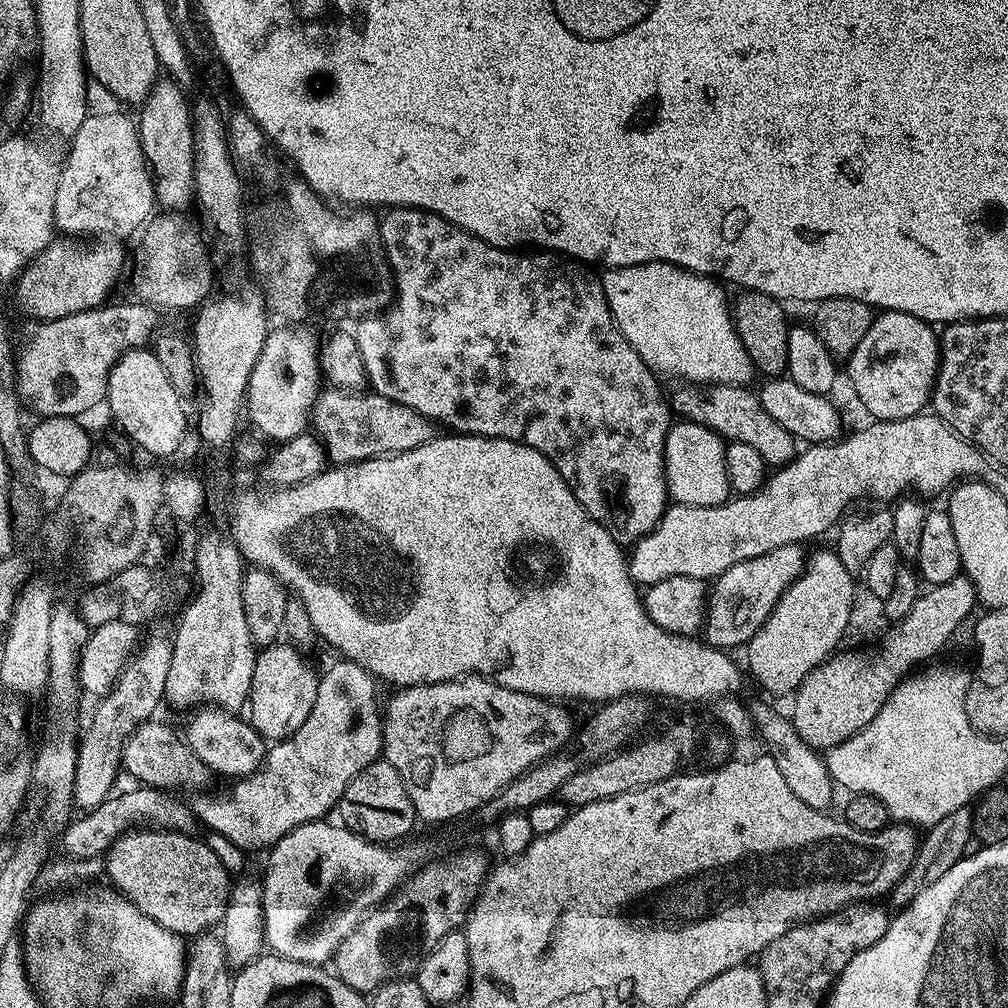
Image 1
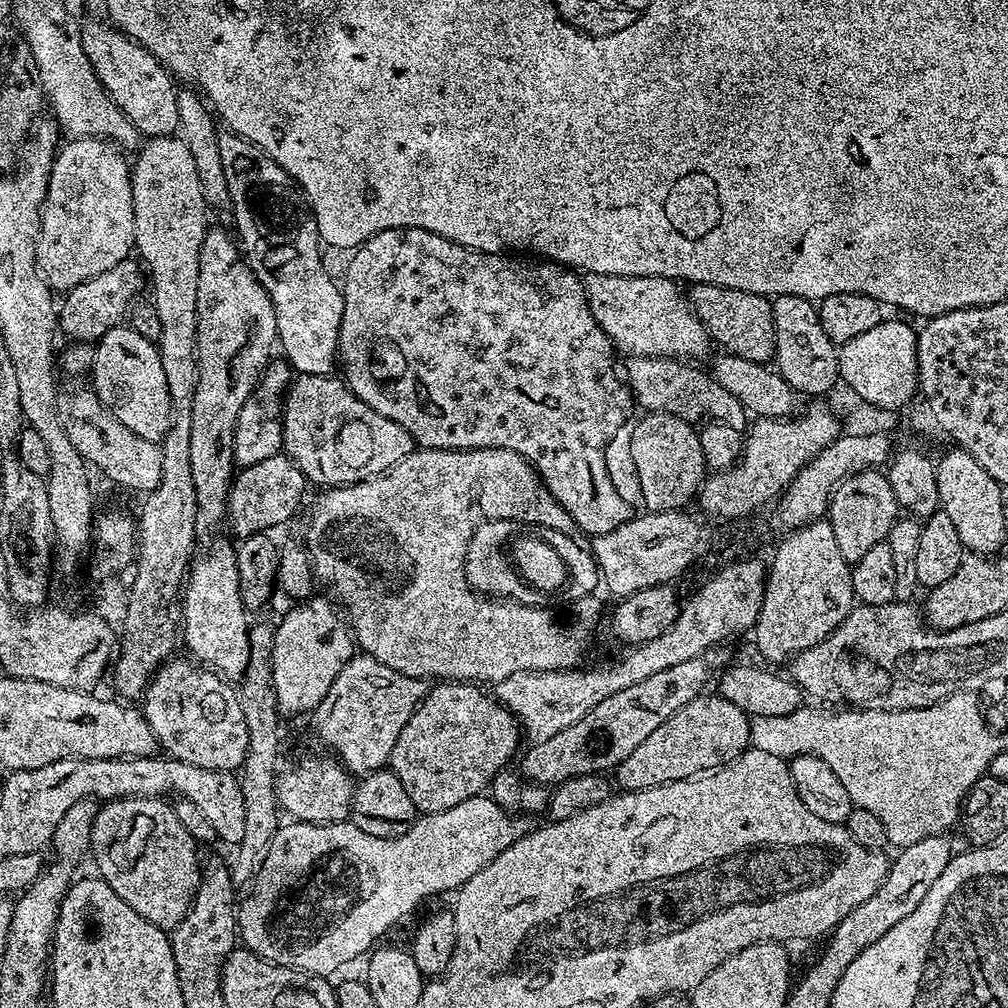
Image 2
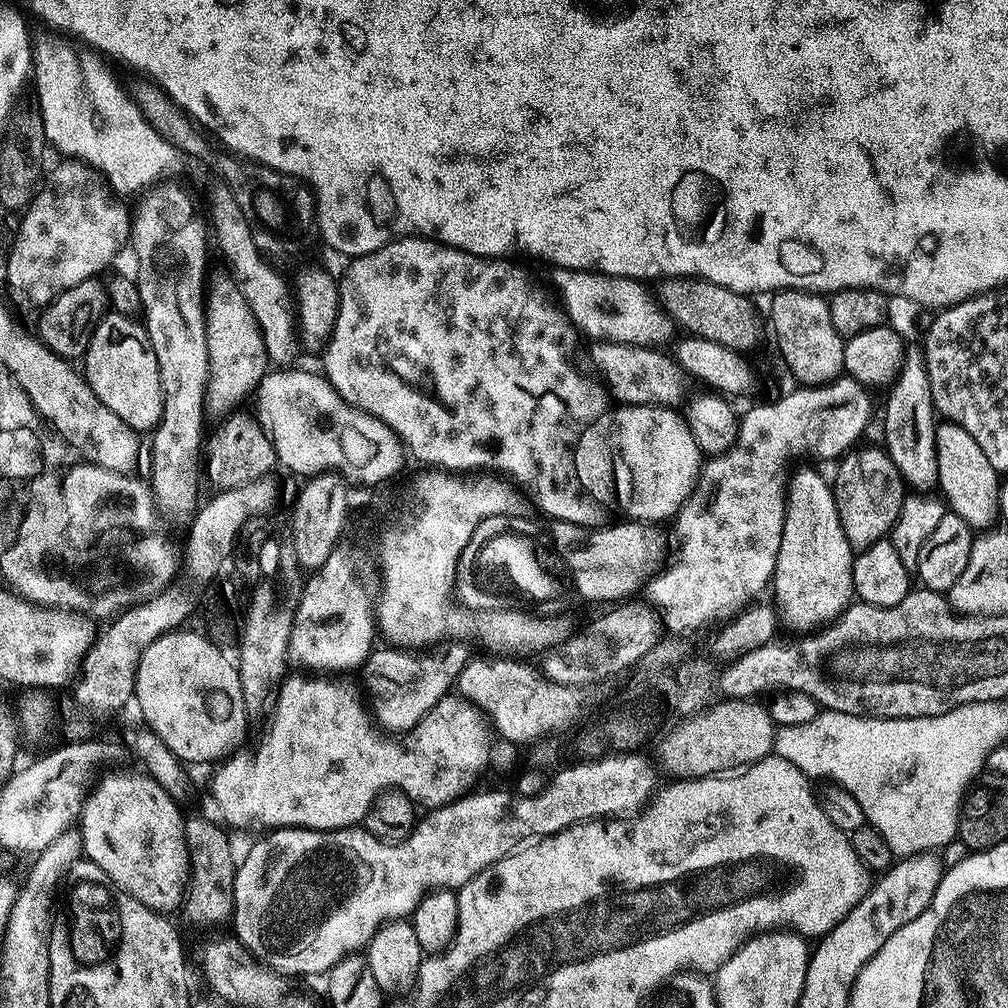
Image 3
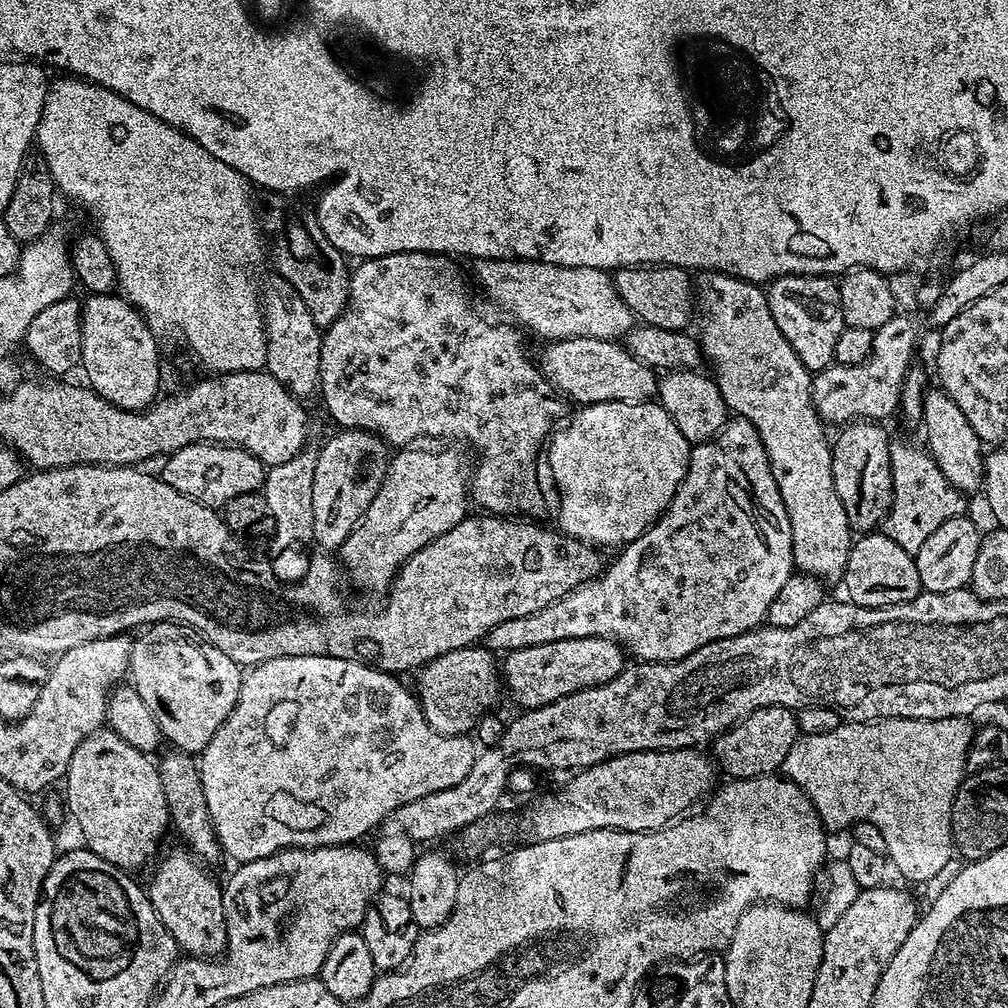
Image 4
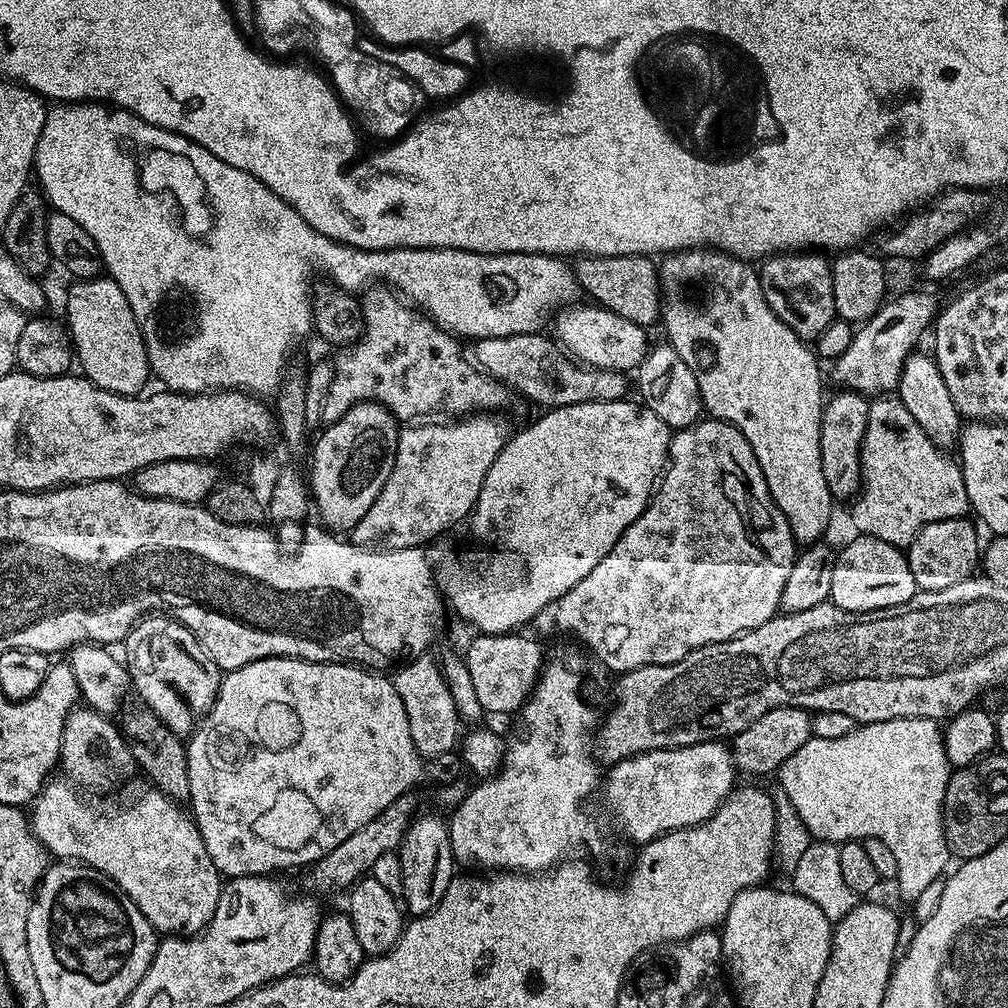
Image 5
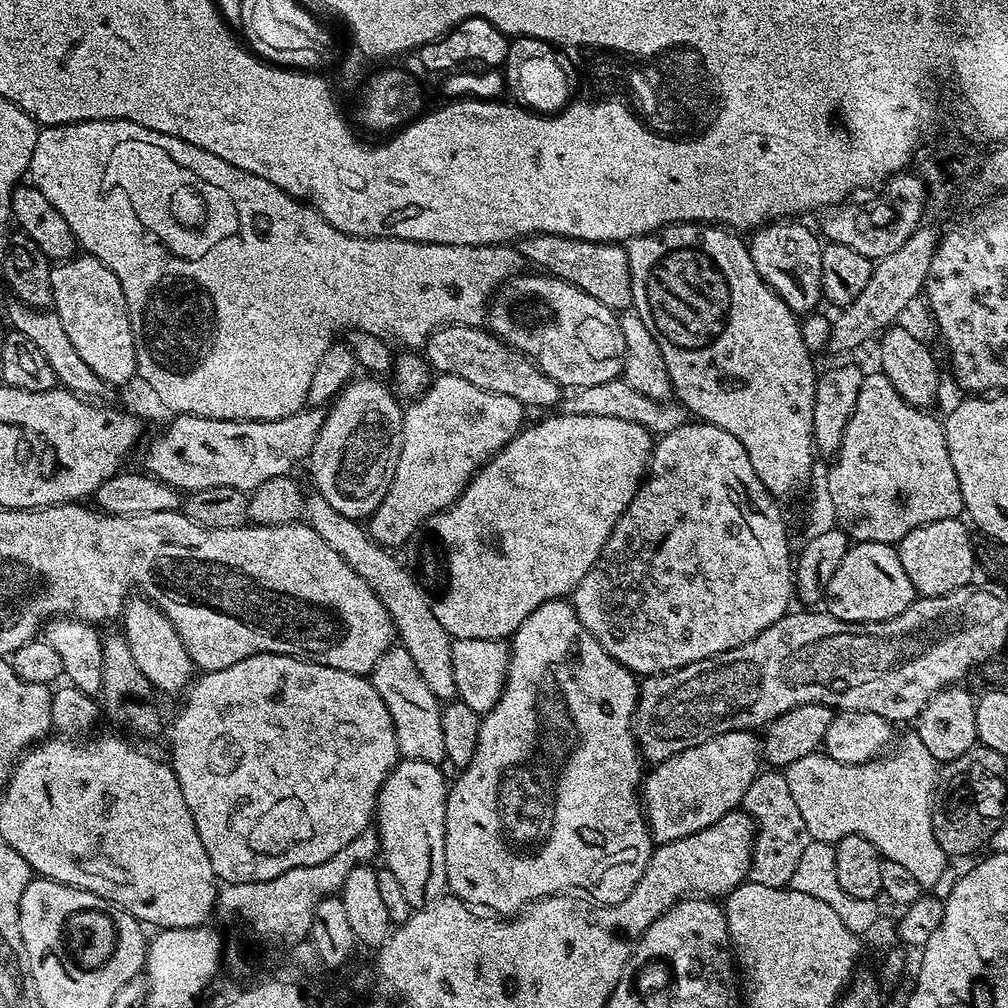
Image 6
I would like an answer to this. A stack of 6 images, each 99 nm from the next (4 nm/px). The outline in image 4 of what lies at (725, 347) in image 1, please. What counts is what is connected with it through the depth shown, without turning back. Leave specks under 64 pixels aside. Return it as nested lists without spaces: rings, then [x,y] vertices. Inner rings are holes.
[[[476,260],[474,266],[485,294],[502,311],[512,312],[511,319],[521,329],[529,328],[544,342],[575,336],[616,342],[634,327],[630,306],[622,302],[613,277],[603,268],[558,266],[541,260]]]

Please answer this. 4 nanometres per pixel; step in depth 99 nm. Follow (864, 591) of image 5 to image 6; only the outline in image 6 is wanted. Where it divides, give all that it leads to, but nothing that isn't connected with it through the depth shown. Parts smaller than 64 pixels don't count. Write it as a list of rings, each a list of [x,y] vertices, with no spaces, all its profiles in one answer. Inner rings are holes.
[[[856,542],[849,547],[842,566],[830,578],[826,611],[847,624],[881,624],[902,614],[917,599],[917,592],[902,570],[899,551],[882,542]]]

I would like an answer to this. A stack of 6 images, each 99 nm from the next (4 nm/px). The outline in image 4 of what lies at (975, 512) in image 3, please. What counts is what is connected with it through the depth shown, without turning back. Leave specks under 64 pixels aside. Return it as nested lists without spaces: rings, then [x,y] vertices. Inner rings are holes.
[[[932,386],[924,394],[924,436],[928,439],[926,451],[932,461],[942,470],[942,474],[951,484],[962,493],[979,493],[984,483],[984,461],[985,453],[980,453],[982,442],[978,434],[974,434],[974,426],[966,422],[966,414],[958,410],[955,402],[947,396],[944,389],[939,386]]]

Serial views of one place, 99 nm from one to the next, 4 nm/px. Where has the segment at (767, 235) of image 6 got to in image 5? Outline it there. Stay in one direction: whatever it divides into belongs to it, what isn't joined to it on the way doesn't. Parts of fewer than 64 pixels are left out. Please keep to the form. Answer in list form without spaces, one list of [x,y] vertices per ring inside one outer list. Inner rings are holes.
[[[812,250],[786,252],[767,257],[758,268],[762,294],[770,310],[806,342],[815,342],[822,330],[837,319],[832,265],[829,257],[824,256],[827,255]]]

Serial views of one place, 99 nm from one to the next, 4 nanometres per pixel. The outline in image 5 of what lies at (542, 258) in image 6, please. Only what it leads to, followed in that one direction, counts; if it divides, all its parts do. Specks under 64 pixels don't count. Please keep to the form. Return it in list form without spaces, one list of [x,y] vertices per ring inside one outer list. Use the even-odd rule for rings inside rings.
[[[585,256],[575,261],[574,271],[581,289],[589,292],[599,307],[609,308],[630,322],[651,326],[662,316],[662,289],[660,273],[650,256]]]

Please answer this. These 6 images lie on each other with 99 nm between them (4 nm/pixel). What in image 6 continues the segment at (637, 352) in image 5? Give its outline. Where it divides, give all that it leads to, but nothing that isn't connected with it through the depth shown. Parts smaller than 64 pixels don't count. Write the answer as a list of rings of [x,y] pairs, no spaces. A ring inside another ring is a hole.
[[[528,275],[512,277],[491,297],[486,324],[492,335],[529,356],[561,389],[577,390],[617,379],[624,371],[620,316],[557,276]]]

